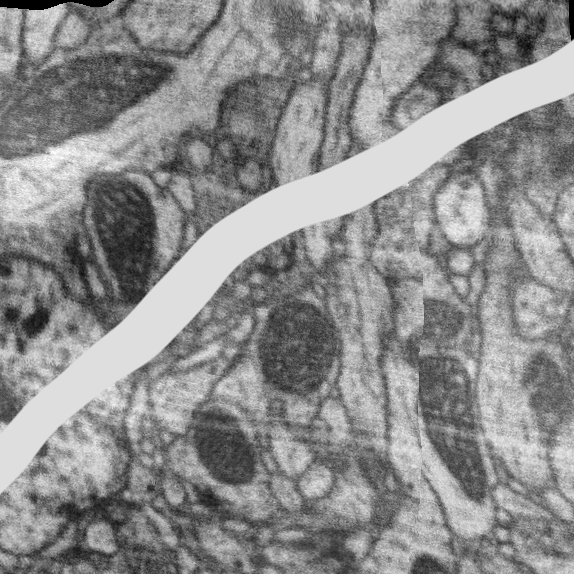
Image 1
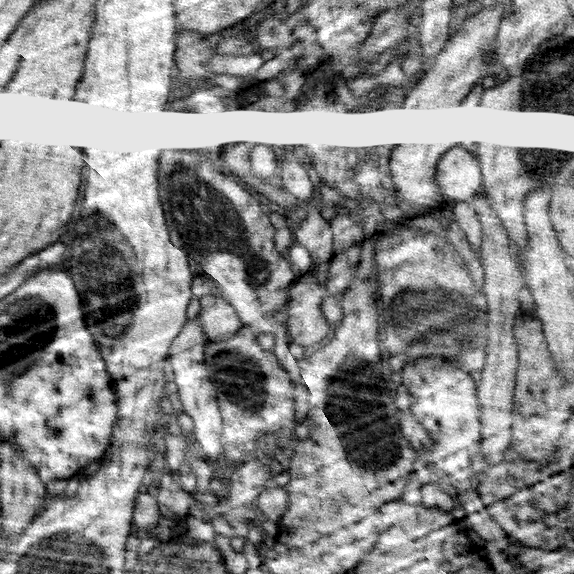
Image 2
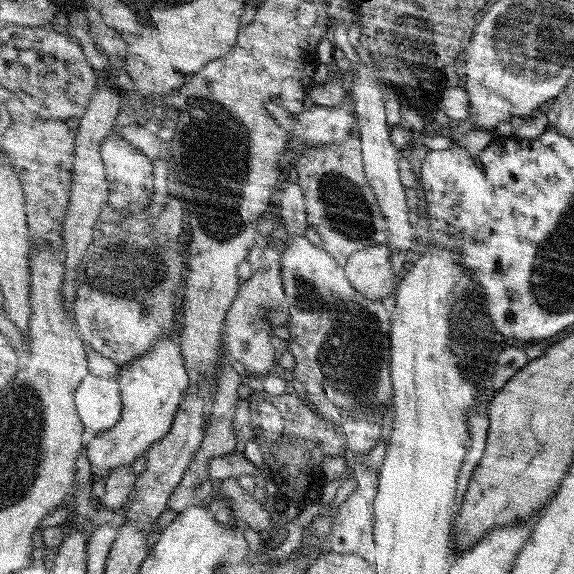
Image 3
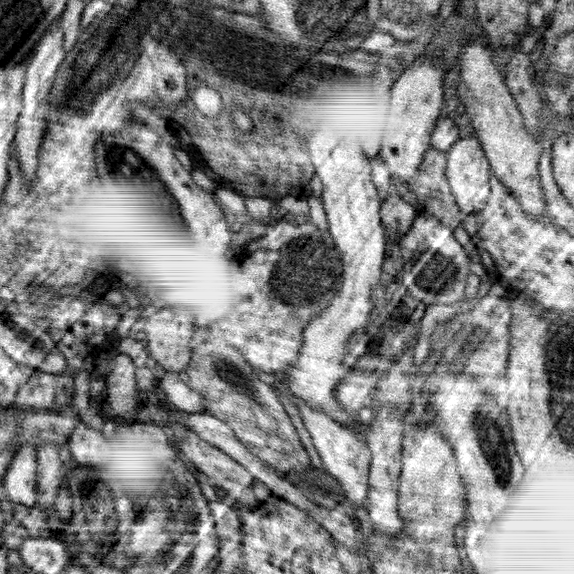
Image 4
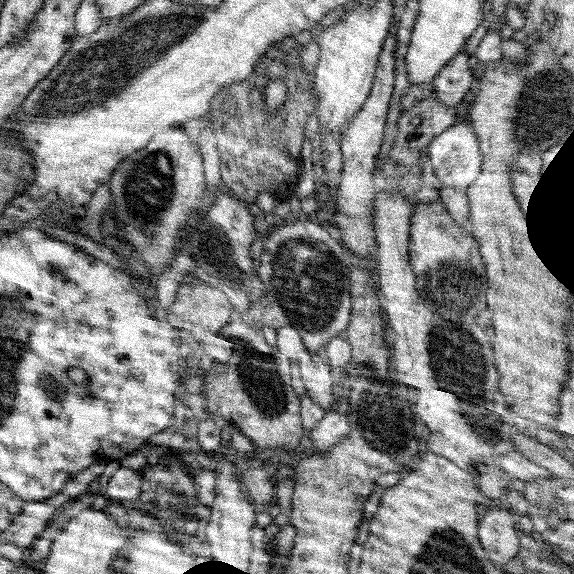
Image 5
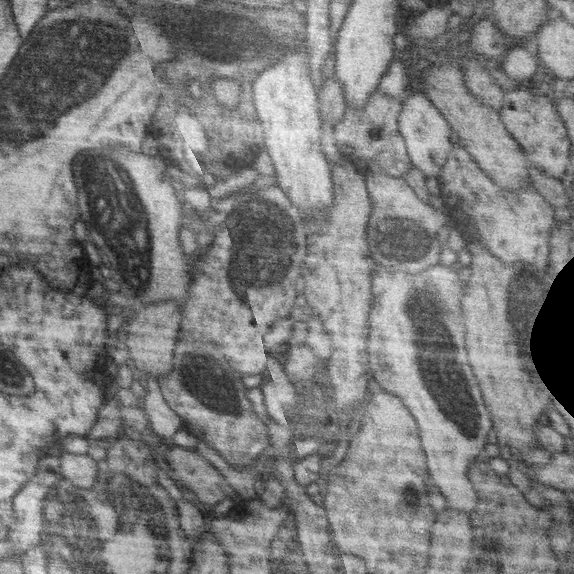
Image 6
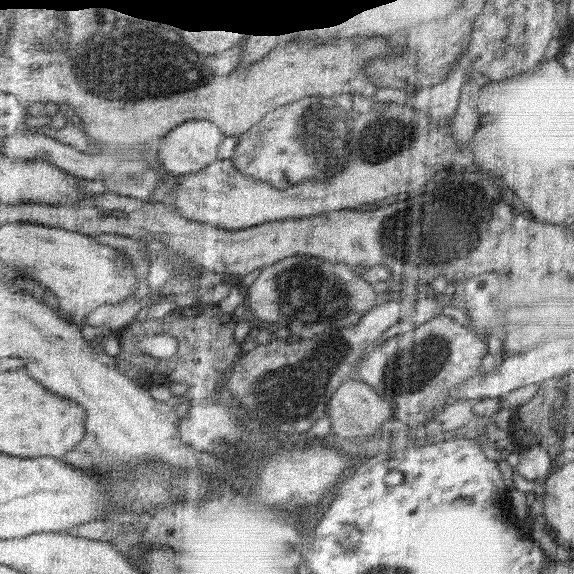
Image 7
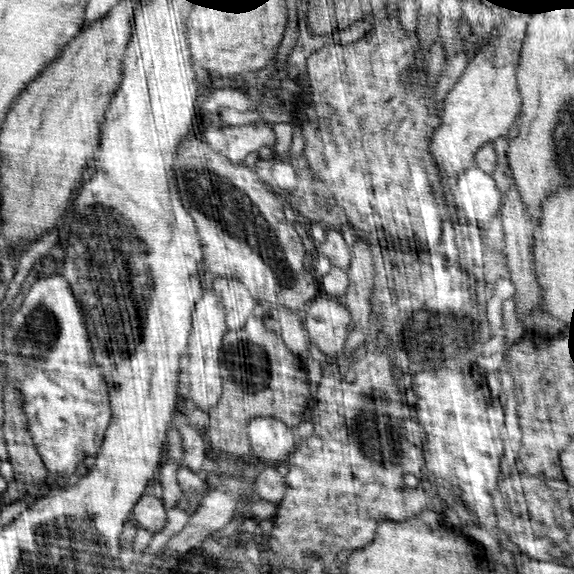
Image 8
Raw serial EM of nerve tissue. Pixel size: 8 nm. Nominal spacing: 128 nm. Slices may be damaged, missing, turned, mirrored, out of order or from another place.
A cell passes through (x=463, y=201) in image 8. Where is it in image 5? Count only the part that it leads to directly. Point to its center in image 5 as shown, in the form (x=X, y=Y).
(x=453, y=148)

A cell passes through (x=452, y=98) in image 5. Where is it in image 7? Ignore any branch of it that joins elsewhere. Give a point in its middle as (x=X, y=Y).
(x=98, y=166)

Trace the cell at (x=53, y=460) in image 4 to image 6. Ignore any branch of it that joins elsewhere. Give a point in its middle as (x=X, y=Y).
(x=28, y=506)

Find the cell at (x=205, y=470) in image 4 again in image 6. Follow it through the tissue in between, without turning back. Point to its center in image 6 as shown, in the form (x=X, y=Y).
(x=198, y=476)

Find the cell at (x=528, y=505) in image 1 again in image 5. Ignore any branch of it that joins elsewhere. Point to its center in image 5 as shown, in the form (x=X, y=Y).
(x=519, y=468)

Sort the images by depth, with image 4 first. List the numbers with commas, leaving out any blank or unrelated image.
4, 6, 1, 5, 7, 3, 2, 8

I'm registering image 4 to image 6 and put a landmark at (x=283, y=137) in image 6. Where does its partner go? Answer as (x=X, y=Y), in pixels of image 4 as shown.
(x=338, y=167)

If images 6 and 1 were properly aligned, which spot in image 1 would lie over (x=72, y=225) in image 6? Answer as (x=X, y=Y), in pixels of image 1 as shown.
(x=72, y=233)

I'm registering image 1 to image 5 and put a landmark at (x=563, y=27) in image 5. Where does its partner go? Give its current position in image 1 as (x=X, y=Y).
(x=551, y=32)

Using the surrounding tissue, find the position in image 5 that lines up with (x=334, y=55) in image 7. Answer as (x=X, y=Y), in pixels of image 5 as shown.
(x=534, y=313)

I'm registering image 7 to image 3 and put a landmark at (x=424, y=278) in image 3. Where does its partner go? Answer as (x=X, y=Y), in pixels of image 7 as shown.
(x=355, y=455)

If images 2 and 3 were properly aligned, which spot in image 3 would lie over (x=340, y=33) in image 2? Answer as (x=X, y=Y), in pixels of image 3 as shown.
(x=213, y=517)

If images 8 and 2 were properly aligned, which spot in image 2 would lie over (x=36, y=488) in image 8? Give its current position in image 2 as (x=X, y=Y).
(x=33, y=499)

